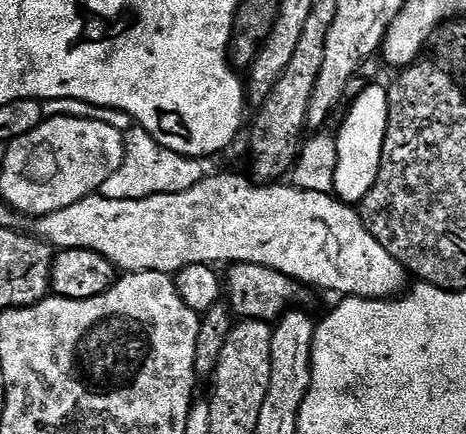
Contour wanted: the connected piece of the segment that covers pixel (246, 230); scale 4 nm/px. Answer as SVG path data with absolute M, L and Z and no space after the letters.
M211 173L204 180L200 180L200 184L196 184L184 192L148 196L140 200L108 200L107 198L103 198L101 193L91 194L89 198L80 200L68 208L60 208L51 214L41 215L41 217L35 221L38 223L32 227L32 230L42 241L49 242L51 246L58 250L91 250L92 252L100 252L100 256L107 258L114 267L122 272L155 270L161 274L173 276L178 273L180 268L188 268L188 264L200 264L201 262L207 264L219 264L218 262L226 262L225 264L247 262L248 264L260 264L264 268L272 268L276 272L280 272L284 276L294 279L295 282L301 284L303 287L319 286L322 290L331 290L332 293L338 294L337 296L384 298L389 300L401 295L403 291L407 289L408 281L406 282L406 278L408 279L408 271L394 259L392 252L388 252L388 248L384 248L384 244L380 244L380 240L376 240L376 236L372 236L372 232L368 232L368 228L362 222L361 213L359 213L353 205L343 202L341 198L334 194L308 192L293 184L287 184L287 186L282 186L286 184L256 185L251 182L251 179L247 177L245 173L243 174L244 175Z

